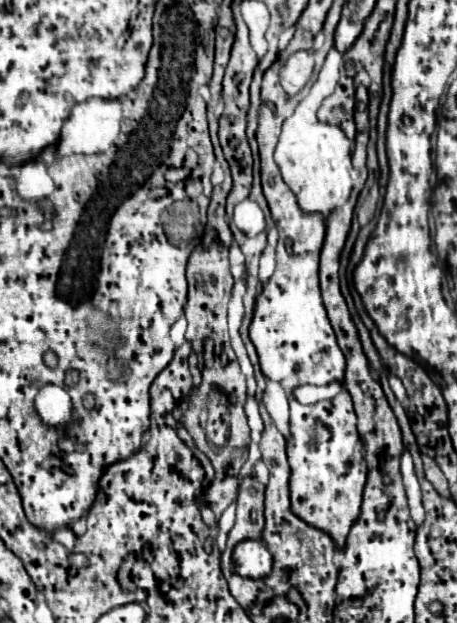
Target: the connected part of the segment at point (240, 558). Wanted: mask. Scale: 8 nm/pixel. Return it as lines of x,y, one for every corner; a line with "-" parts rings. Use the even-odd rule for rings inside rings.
246,539
234,547
232,561
236,565
236,573
250,579
262,579
272,571
272,555
262,541

